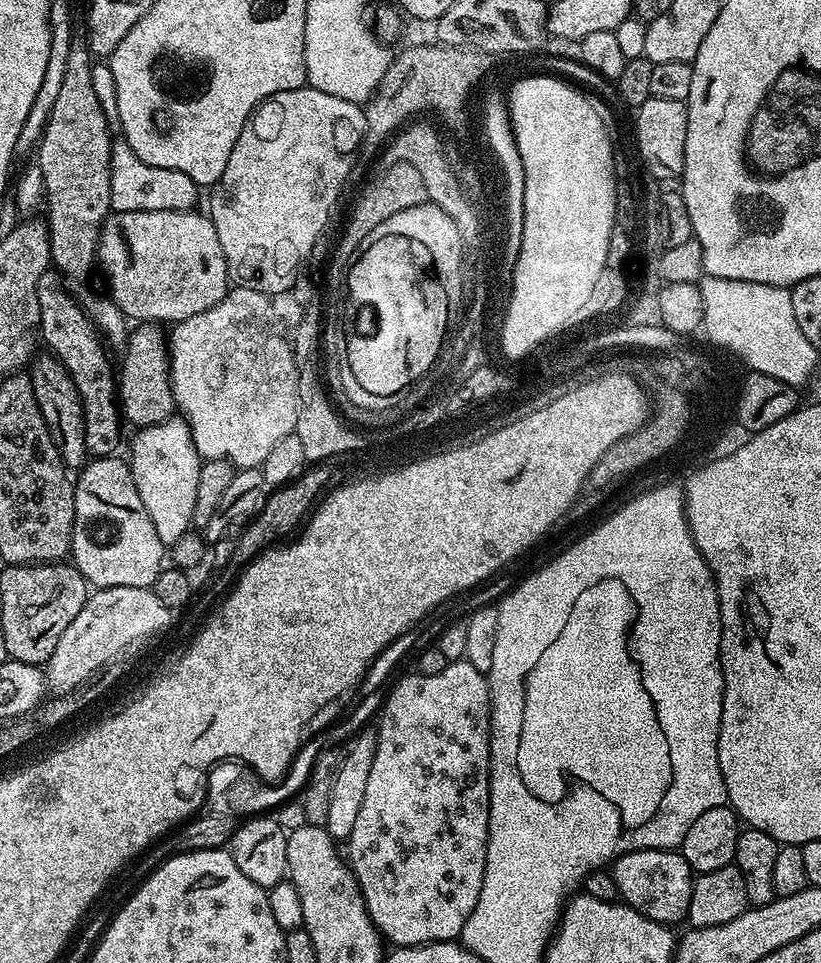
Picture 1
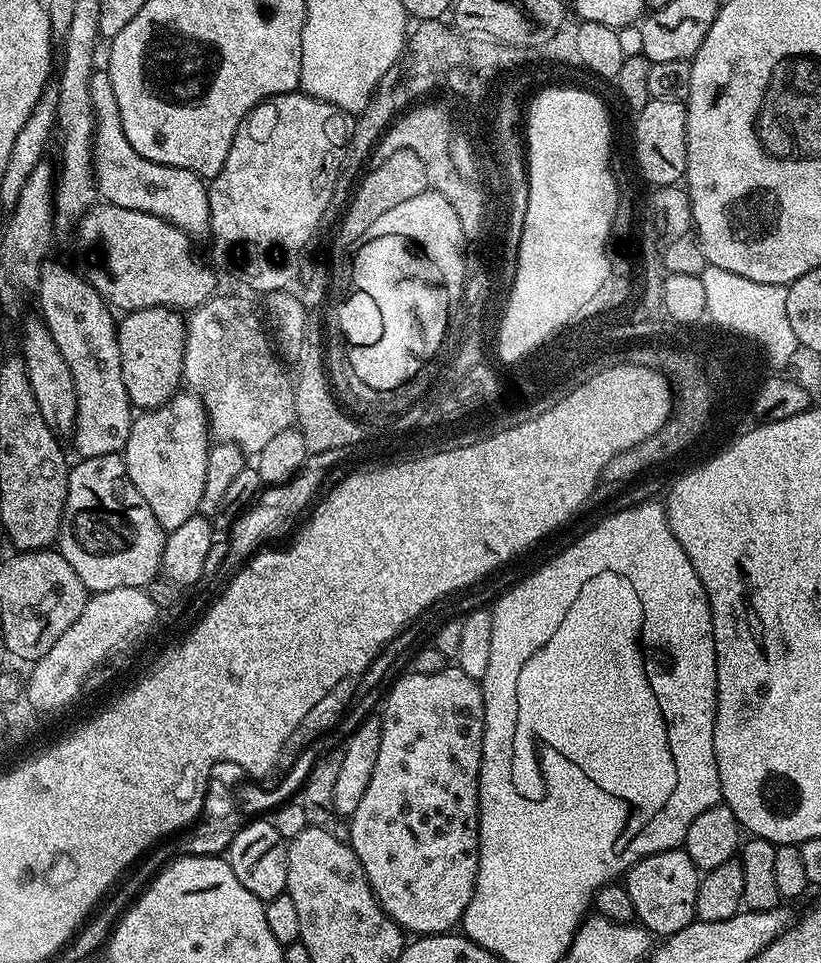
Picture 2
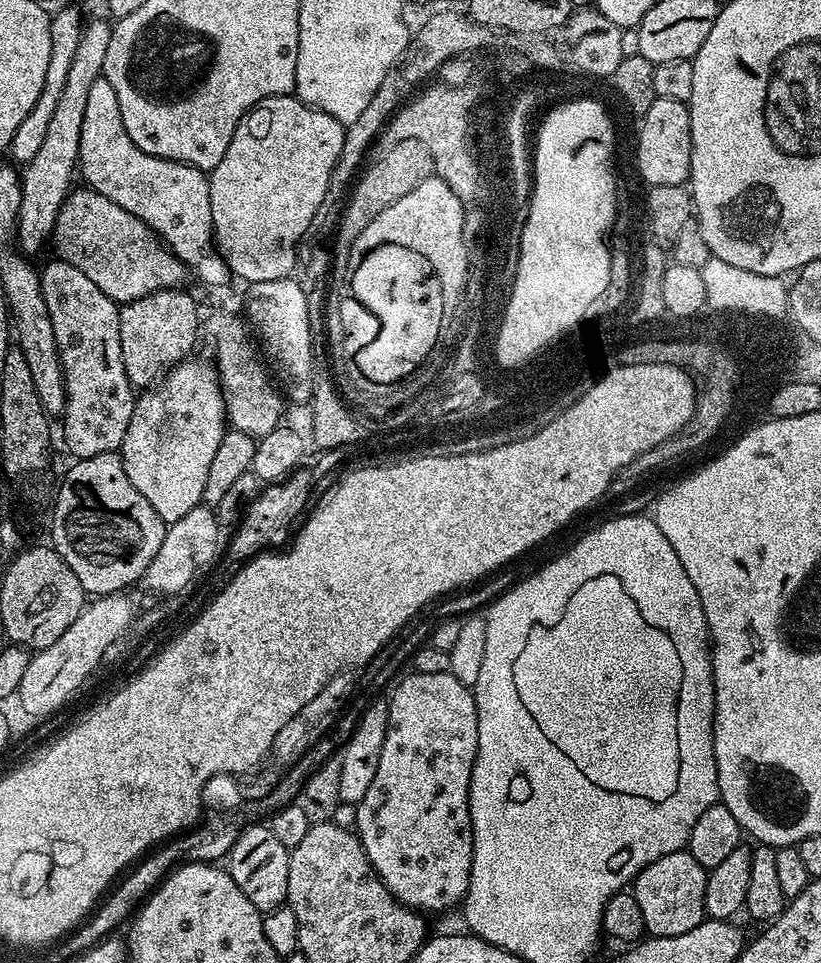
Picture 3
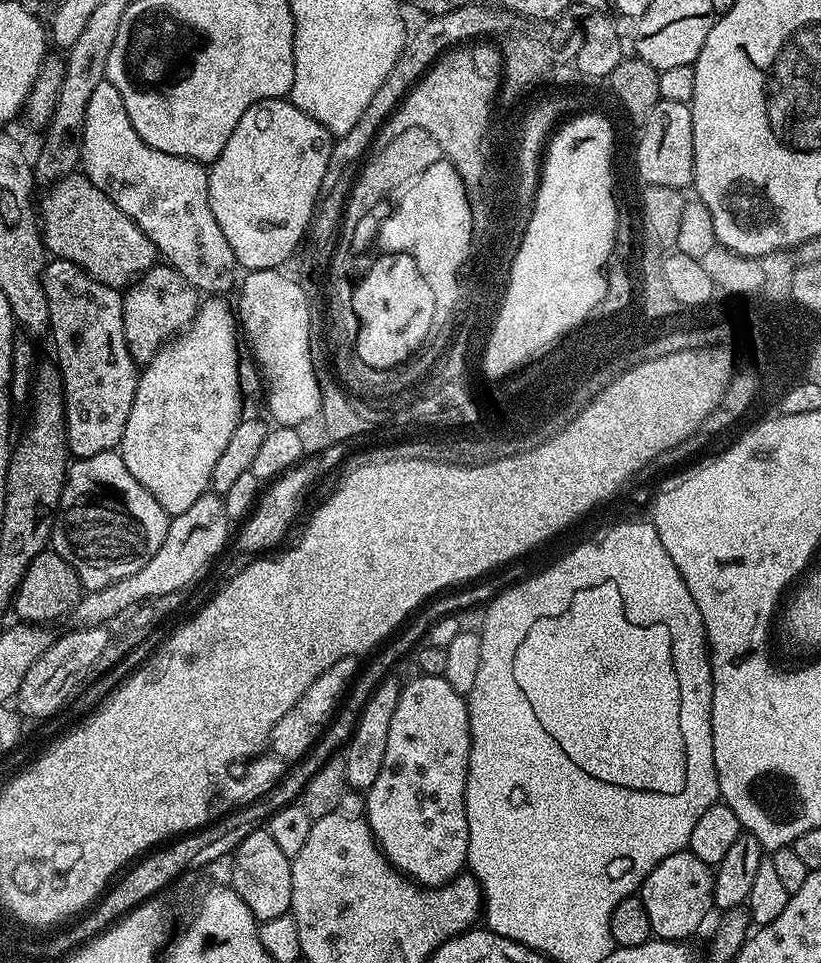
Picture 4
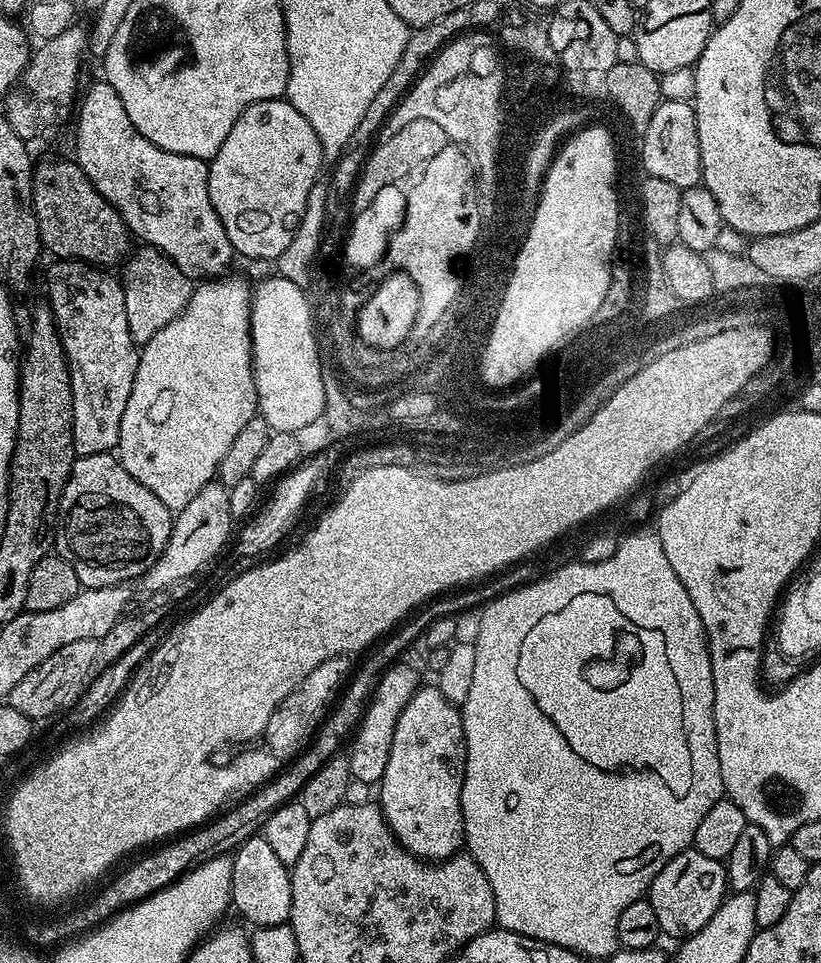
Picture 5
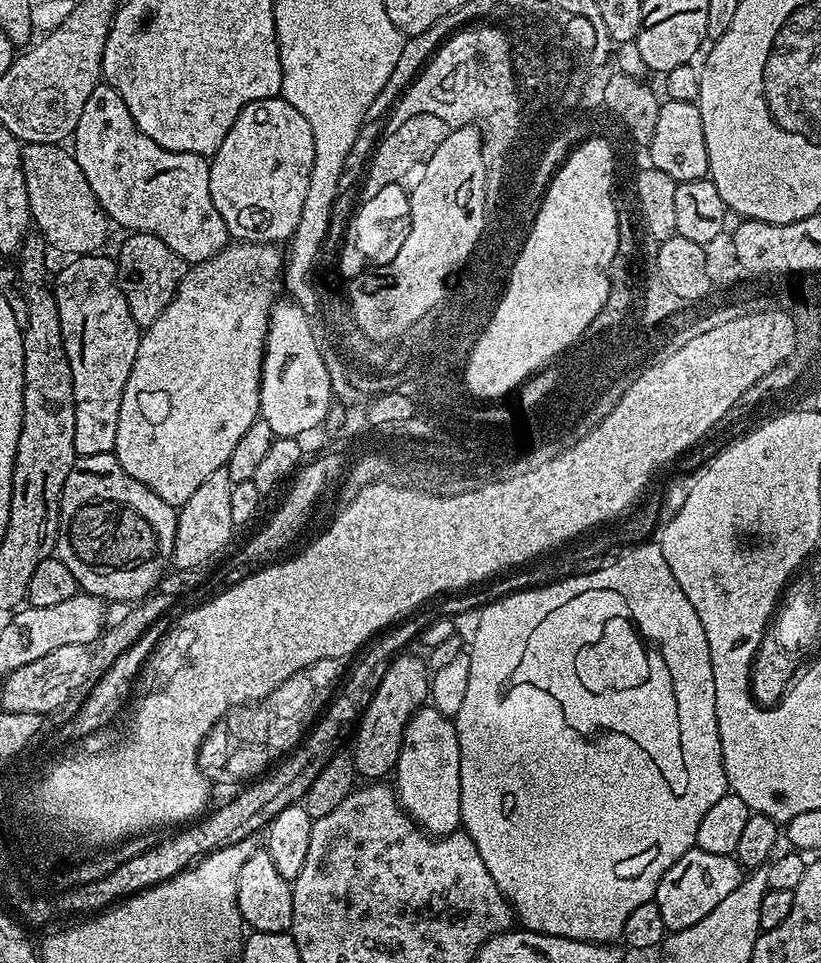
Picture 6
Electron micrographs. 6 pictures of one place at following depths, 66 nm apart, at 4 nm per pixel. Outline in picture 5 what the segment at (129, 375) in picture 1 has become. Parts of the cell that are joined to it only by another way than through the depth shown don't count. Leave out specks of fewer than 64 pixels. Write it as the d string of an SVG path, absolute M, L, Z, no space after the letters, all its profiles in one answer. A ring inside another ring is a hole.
M140 246L123 261L124 297L126 298L126 326L130 326L130 338L137 346L143 346L162 330L162 326L169 324L175 316L190 302L193 281L189 280L182 270L178 270L176 263L166 253L157 248Z

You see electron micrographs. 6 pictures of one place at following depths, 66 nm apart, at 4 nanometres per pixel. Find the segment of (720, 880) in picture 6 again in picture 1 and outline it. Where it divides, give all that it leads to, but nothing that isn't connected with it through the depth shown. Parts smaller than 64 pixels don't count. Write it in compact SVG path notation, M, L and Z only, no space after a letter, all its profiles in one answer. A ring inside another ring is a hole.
M667 848L634 850L612 861L610 871L620 891L619 899L638 910L638 914L669 926L676 926L687 917L694 873L683 852Z

